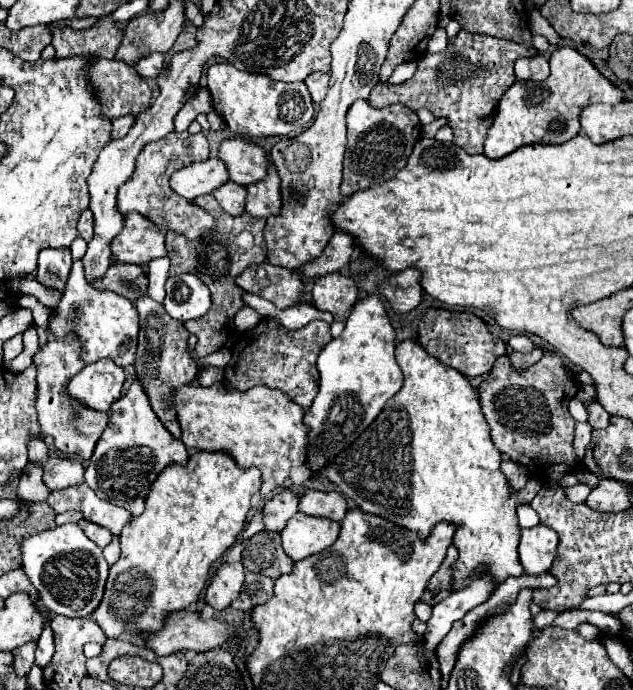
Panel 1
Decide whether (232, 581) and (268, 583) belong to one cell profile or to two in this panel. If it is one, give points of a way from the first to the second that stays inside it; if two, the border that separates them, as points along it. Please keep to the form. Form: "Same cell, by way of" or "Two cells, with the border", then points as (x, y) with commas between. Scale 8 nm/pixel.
Two cells, with the border (230, 606), (240, 595), (245, 582), (245, 571), (247, 571)

